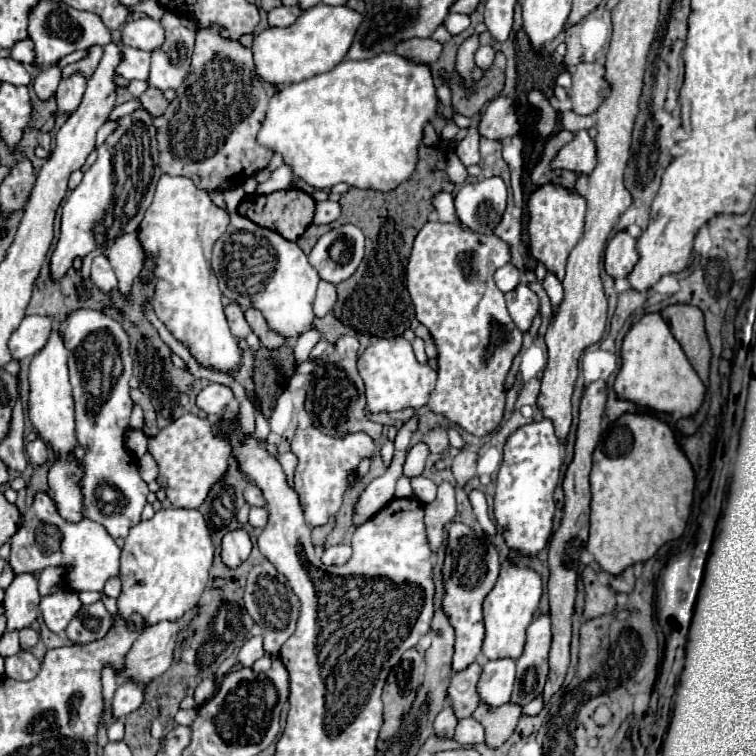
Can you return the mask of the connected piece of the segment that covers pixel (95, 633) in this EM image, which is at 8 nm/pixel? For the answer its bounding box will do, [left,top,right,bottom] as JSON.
[65,601,111,643]

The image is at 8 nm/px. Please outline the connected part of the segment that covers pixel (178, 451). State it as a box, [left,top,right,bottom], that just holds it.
[147,415,231,509]

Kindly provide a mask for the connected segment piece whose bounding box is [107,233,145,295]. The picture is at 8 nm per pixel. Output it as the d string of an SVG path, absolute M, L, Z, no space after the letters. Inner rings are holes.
M129 233L125 237L119 237L113 243L113 247L109 249L107 257L117 273L121 293L127 295L131 291L133 279L139 275L139 271L145 263L145 253L141 249L141 243L137 241L137 235Z

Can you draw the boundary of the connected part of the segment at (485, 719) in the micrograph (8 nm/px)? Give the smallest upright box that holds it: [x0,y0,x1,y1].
[473,703,521,749]

